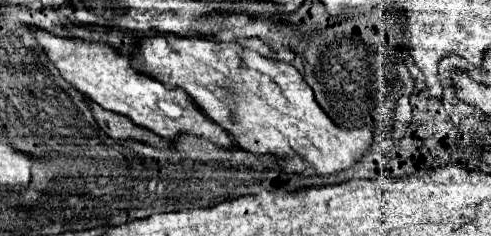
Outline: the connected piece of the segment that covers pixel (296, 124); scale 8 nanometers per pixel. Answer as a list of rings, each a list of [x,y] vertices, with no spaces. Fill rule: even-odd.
[[[155,34],[145,36],[137,44],[137,52],[131,56],[131,64],[145,76],[151,76],[167,88],[183,88],[191,100],[209,116],[215,124],[235,136],[237,144],[251,154],[271,154],[279,160],[279,166],[287,174],[299,176],[327,176],[351,168],[365,156],[375,144],[373,126],[361,126],[347,130],[335,126],[335,122],[315,102],[313,90],[303,76],[291,64],[261,56],[237,42],[213,42],[205,38],[187,38],[177,34]]]

